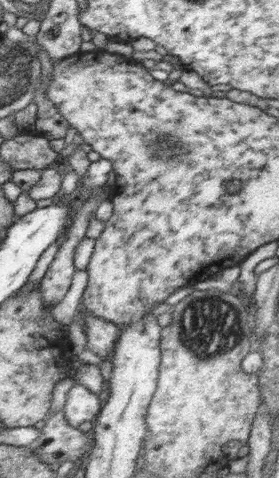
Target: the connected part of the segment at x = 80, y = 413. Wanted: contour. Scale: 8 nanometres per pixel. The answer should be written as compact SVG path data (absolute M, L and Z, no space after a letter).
M75 383L67 392L64 405L64 416L67 422L77 428L79 424L87 424L88 426L95 421L99 414L104 399L91 392L83 384Z

